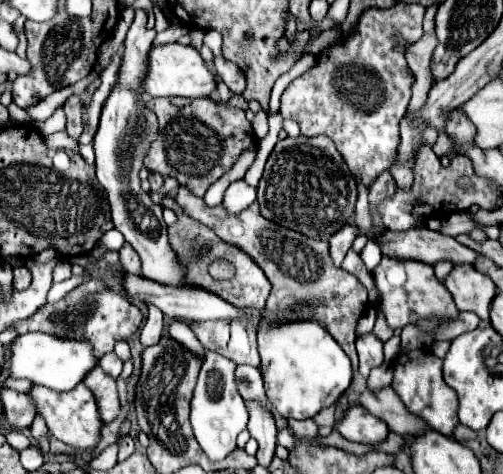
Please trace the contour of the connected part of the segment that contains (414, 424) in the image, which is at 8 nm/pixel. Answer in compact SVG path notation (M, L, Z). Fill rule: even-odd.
M384 386L382 390L370 390L366 388L360 398L358 404L368 410L370 414L374 414L376 418L380 418L382 422L388 424L390 432L396 434L408 434L408 436L416 436L420 432L426 430L426 424L420 422L418 418L414 418L414 414L410 414L402 402L398 402L398 396L394 394L394 390L390 386Z

